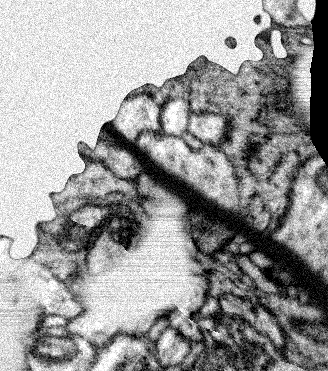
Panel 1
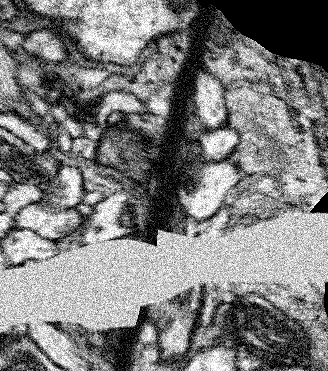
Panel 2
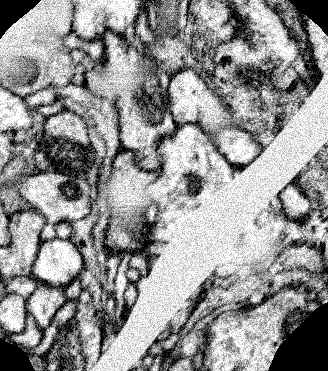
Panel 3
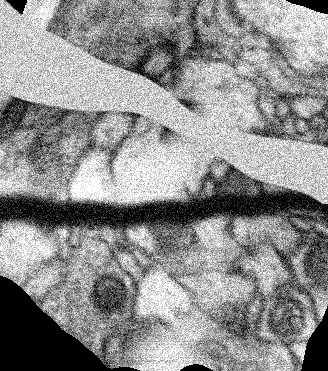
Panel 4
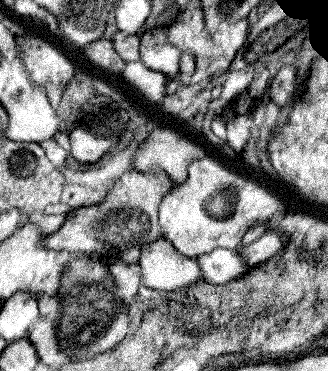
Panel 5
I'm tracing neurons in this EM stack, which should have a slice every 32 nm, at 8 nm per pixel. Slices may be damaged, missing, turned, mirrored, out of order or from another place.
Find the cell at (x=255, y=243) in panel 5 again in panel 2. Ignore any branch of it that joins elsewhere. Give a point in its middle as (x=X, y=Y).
(x=210, y=92)

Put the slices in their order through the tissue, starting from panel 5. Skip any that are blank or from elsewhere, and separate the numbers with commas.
5, 4, 3, 1, 2

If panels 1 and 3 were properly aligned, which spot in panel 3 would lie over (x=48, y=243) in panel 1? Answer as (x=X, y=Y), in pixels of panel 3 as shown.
(x=39, y=137)

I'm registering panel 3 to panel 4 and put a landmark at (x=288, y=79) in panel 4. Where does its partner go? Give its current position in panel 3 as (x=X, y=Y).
(x=213, y=305)

